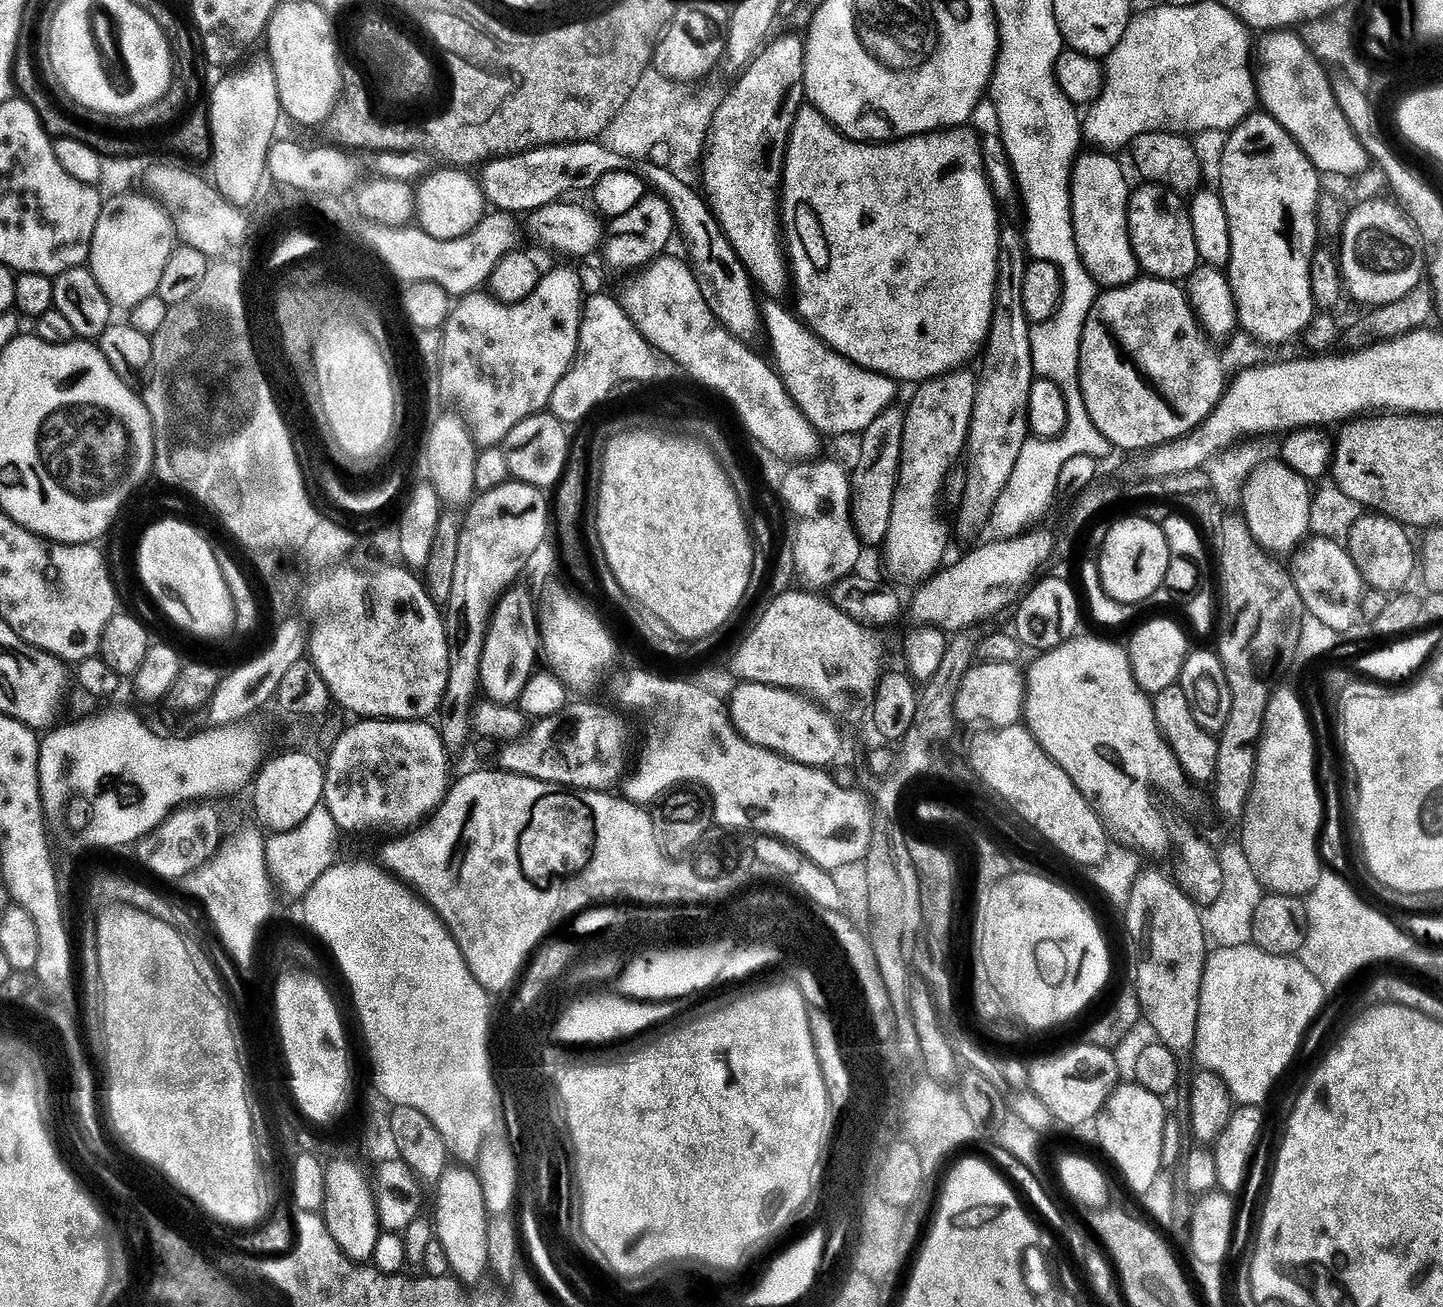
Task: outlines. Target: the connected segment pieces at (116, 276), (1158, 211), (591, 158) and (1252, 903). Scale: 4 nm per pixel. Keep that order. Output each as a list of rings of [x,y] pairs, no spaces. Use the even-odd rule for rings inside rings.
[[[131,190],[101,203],[98,226],[94,226],[94,242],[88,255],[87,267],[91,268],[94,278],[98,278],[102,294],[106,294],[106,298],[116,310],[133,310],[146,299],[157,295],[166,264],[178,247],[178,226],[175,219],[170,218],[171,213],[155,197],[136,193],[137,191]]]
[[[1147,182],[1141,183],[1141,185],[1137,192],[1135,189],[1131,193],[1128,202],[1128,233],[1136,261],[1140,264],[1140,271],[1158,280],[1187,281],[1193,270],[1196,269],[1196,265],[1201,263],[1198,242],[1194,242],[1194,226],[1189,205],[1186,203],[1185,197],[1172,188]]]
[[[599,141],[555,144],[536,148],[522,155],[506,156],[483,165],[478,179],[487,203],[497,211],[529,214],[542,207],[572,196],[574,192],[590,192],[608,173],[631,172],[635,161],[610,151]]]
[[[1239,837],[1226,839],[1218,851],[1225,878],[1224,890],[1214,905],[1201,911],[1202,926],[1216,948],[1234,949],[1252,943],[1254,913],[1264,900],[1266,890],[1250,866]]]

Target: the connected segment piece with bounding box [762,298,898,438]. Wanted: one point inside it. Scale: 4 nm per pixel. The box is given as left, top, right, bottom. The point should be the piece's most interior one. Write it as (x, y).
(838, 397)

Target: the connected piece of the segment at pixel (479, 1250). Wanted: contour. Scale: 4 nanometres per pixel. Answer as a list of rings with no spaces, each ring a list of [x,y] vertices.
[[[468,1166],[452,1167],[436,1188],[435,1239],[449,1259],[451,1275],[465,1286],[476,1286],[490,1272],[487,1258],[489,1212],[477,1173]]]

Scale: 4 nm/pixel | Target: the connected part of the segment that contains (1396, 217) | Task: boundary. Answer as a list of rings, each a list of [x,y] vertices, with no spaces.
[[[1374,199],[1356,206],[1352,220],[1344,224],[1344,241],[1338,247],[1345,293],[1360,304],[1378,308],[1398,302],[1398,298],[1406,298],[1410,290],[1421,287],[1426,276],[1424,244],[1416,229],[1417,221],[1398,203],[1387,204],[1385,200]]]

